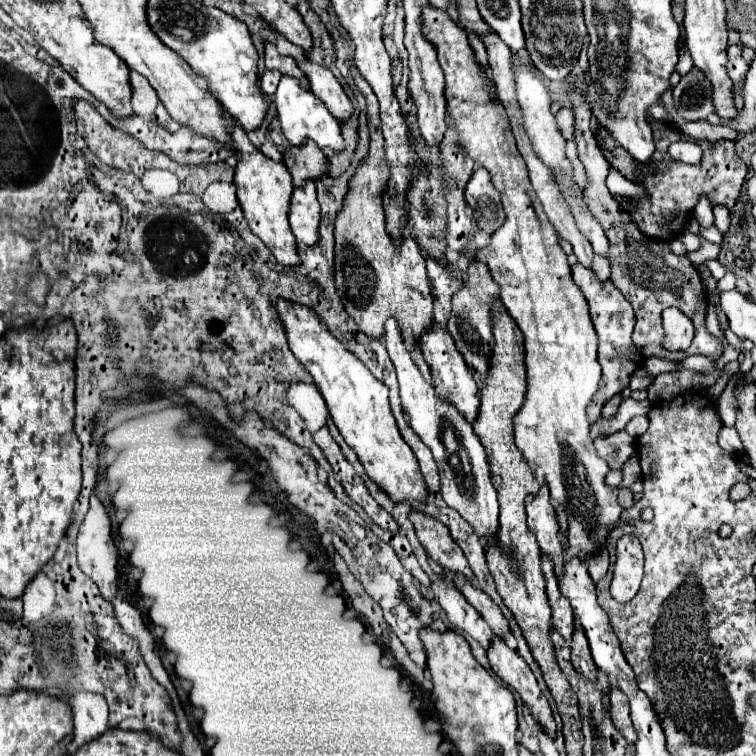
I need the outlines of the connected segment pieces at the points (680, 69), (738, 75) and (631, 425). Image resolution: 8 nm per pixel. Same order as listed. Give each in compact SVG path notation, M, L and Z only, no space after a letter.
M682 48L682 50L680 50L680 60L678 60L678 64L676 64L676 72L678 72L680 76L684 76L684 74L688 74L690 70L692 70L690 52L688 52L688 48Z
M730 45L727 49L728 62L726 68L728 68L728 74L734 82L734 92L738 92L742 88L742 80L748 72L748 64L744 62L742 55L742 47L739 45Z
M636 416L628 422L626 426L626 432L632 436L632 438L640 438L644 432L648 430L648 418L646 416Z

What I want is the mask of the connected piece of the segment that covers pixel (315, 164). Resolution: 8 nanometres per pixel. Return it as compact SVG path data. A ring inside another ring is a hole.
M306 140L304 146L292 146L284 154L284 162L288 166L288 172L292 174L294 186L302 188L306 180L318 180L328 174L328 158L320 148L312 142Z

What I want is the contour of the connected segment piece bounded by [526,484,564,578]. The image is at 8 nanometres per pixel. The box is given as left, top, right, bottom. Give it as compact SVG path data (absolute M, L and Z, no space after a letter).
M544 484L540 486L540 490L536 494L528 496L526 514L528 514L528 526L536 534L540 550L548 558L554 558L554 572L558 578L562 578L564 552L560 546L560 532L558 532L556 514L554 514L554 508L550 504L548 488L544 488Z

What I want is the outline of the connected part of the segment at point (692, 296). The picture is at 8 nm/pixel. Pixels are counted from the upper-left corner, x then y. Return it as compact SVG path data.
M572 86L568 92L568 108L574 112L574 120L576 120L574 122L574 142L578 148L578 160L586 168L584 200L586 200L590 212L594 214L594 218L604 228L608 242L610 242L610 248L608 248L608 260L612 264L610 280L612 280L612 284L616 284L616 288L624 294L624 298L632 304L632 308L636 312L636 328L634 328L632 340L634 340L638 352L642 354L642 358L656 356L656 358L664 358L664 360L678 360L678 356L674 352L668 352L660 346L662 336L664 336L662 310L668 306L676 306L678 310L684 310L684 314L688 314L692 318L694 328L696 328L694 342L692 342L690 350L686 352L686 356L702 354L710 360L718 360L724 354L724 348L722 348L722 342L706 330L708 294L704 290L700 272L690 264L690 260L686 256L674 254L670 250L668 242L650 240L640 234L640 230L634 222L624 224L620 220L620 206L614 200L614 196L610 194L610 190L606 188L606 176L610 172L610 166L608 166L608 162L604 162L604 156L602 156L602 152L594 140L594 134L590 130L592 110L590 110L590 104L586 102L582 90L576 86Z

